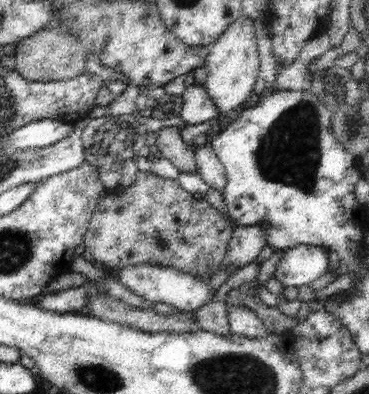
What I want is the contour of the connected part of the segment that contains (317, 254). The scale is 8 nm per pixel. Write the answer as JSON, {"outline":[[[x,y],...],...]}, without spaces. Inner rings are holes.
{"outline":[[[299,245],[286,249],[274,272],[283,286],[309,285],[328,270],[328,249],[324,246]]]}

